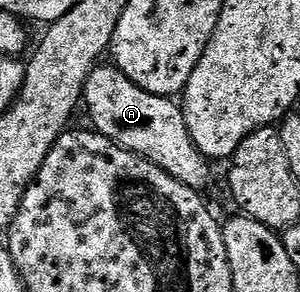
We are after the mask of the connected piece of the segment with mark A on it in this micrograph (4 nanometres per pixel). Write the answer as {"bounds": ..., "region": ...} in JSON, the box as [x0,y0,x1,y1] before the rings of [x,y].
{"bounds":[82,65,212,193],"region":[[[97,65],[92,69],[83,89],[82,102],[91,118],[90,126],[129,153],[165,169],[165,173],[181,181],[181,185],[200,193],[206,192],[206,187],[211,183],[212,164],[193,145],[182,106],[166,95],[149,94],[129,81],[129,77],[125,77],[125,73],[118,67],[103,66]]]}

